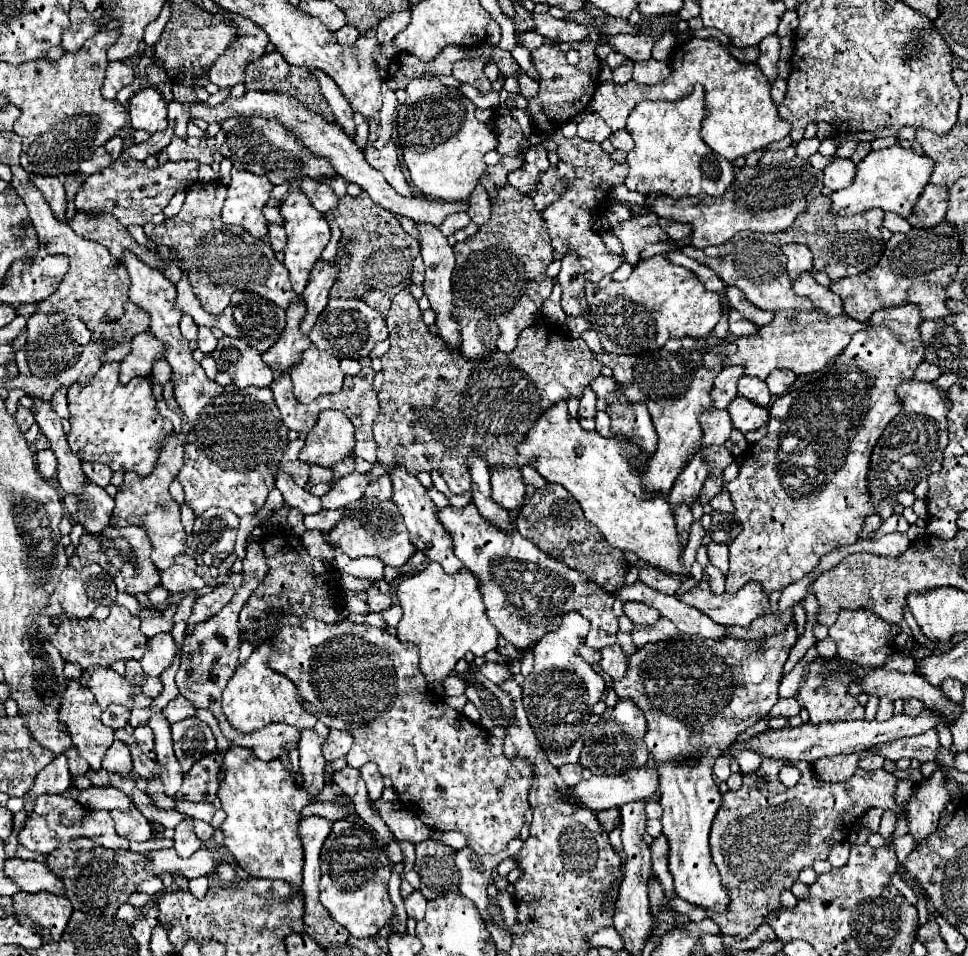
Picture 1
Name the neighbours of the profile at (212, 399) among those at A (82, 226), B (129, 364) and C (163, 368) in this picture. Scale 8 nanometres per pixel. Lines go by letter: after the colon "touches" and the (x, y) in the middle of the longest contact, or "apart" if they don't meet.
A: touches (140, 260)
B: touches (159, 340)
C: touches (169, 366)

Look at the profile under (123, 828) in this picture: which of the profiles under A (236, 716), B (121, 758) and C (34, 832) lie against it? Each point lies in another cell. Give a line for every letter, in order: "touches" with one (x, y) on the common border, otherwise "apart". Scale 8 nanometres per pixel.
A: apart
B: apart
C: touches (115, 829)

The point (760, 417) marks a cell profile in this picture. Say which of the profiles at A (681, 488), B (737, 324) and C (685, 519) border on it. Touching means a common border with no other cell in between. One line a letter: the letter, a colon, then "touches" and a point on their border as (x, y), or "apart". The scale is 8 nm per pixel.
A: apart
B: apart
C: apart

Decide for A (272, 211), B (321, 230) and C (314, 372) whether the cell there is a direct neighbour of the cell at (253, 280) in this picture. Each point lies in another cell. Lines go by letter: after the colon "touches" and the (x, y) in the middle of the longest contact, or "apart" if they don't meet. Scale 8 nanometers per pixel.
A: apart
B: touches (289, 280)
C: apart

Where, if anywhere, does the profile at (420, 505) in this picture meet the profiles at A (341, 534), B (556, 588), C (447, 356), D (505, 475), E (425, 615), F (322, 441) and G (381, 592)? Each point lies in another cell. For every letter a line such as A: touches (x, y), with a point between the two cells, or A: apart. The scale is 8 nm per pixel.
A: touches (398, 510)
B: touches (451, 537)
C: touches (403, 466)
D: apart
E: touches (445, 571)
F: apart
G: apart

